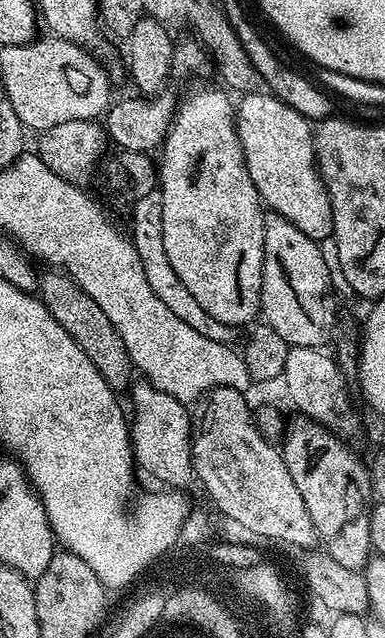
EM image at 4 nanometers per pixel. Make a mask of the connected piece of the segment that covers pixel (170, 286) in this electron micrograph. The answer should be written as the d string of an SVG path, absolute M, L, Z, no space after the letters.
M160 189L152 190L146 196L136 199L133 203L131 212L131 228L129 235L134 248L139 254L140 264L143 265L143 272L146 273L147 284L151 287L151 292L166 305L172 313L183 321L183 324L189 324L195 332L200 333L209 340L215 340L217 343L232 345L236 343L238 329L234 326L223 324L222 321L215 320L213 316L204 312L203 308L196 303L195 296L187 291L183 282L179 280L175 270L168 263L167 254L163 245L163 200Z

